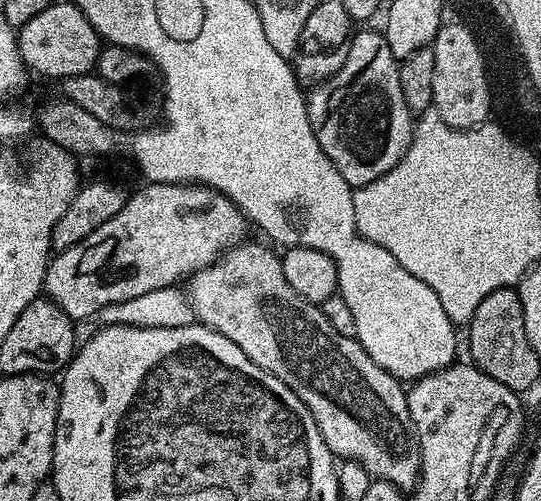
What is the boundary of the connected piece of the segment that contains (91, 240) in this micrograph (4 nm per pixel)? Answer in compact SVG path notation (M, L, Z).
M146 182L144 186L142 191L130 194L123 209L119 209L111 221L99 225L91 237L83 237L79 245L71 245L71 249L58 251L50 258L49 268L43 276L44 294L59 305L59 309L63 309L70 319L80 321L92 315L94 318L100 316L108 303L131 301L131 297L151 293L151 289L176 287L196 271L211 265L232 247L246 242L247 220L244 213L213 187L203 187L200 183L151 182Z

